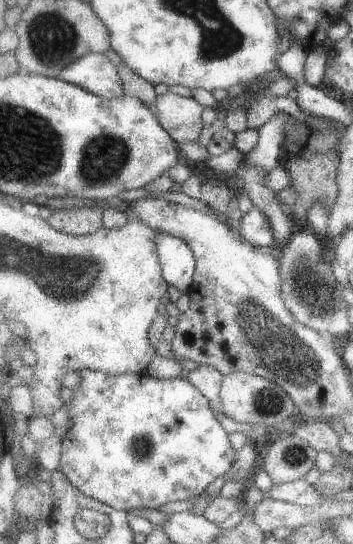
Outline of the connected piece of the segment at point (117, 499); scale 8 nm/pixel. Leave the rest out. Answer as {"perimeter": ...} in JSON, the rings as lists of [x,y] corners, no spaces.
{"perimeter":[[[84,369],[79,372],[82,382],[74,388],[75,397],[67,404],[70,416],[73,418],[73,426],[63,439],[63,455],[60,469],[67,477],[85,494],[96,500],[108,503],[116,508],[132,511],[136,508],[162,509],[164,504],[178,502],[178,500],[196,500],[199,496],[205,496],[208,486],[224,476],[233,465],[238,452],[231,443],[231,434],[222,426],[215,410],[212,410],[211,399],[200,392],[192,382],[176,377],[173,379],[161,379],[153,377],[150,373],[126,373],[123,375],[109,375],[102,371]]]}

